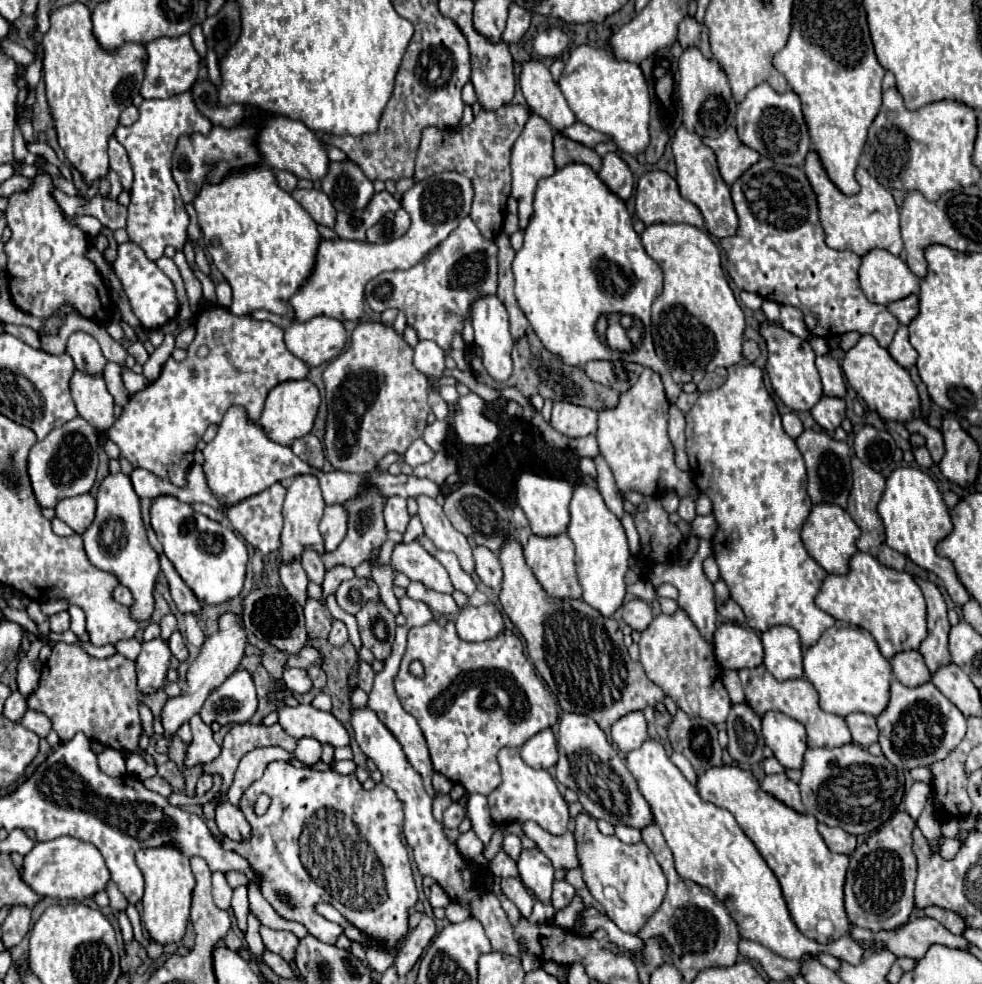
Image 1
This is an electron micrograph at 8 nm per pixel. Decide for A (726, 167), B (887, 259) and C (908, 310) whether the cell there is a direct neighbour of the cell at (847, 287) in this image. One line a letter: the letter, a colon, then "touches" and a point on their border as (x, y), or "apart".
A: touches (744, 171)
B: touches (862, 289)
C: touches (893, 314)

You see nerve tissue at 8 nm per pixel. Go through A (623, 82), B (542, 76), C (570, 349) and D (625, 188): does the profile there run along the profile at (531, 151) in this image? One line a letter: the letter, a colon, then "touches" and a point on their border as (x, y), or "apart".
A: apart
B: touches (544, 119)
C: touches (533, 197)
D: apart

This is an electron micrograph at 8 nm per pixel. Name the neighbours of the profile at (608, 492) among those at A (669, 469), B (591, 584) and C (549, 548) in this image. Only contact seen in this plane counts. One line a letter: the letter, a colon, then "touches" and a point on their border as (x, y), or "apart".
A: touches (611, 470)
B: touches (604, 501)
C: apart

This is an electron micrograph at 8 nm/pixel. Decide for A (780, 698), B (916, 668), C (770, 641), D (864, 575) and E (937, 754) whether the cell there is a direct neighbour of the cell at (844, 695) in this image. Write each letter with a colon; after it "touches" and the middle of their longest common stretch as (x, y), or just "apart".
A: touches (818, 700)
B: touches (891, 668)
C: touches (802, 662)
D: touches (866, 631)
E: touches (889, 698)

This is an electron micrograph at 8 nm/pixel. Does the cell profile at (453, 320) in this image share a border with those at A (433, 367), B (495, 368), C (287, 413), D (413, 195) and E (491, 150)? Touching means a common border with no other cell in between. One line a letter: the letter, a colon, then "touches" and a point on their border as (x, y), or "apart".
A: touches (434, 342)
B: touches (476, 299)
C: apart
D: touches (415, 263)
E: touches (478, 230)

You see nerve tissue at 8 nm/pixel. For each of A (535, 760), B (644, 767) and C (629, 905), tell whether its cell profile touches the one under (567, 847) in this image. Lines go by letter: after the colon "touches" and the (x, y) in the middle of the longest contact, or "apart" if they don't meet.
A: apart
B: apart
C: touches (575, 850)

